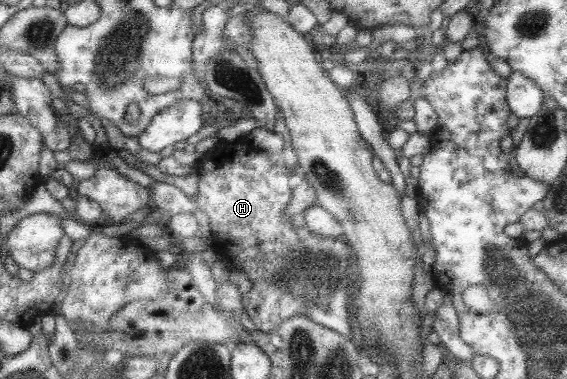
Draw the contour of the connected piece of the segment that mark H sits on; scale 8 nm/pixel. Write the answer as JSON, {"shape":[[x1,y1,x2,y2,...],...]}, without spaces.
{"shape":[[247,138,231,143,218,142,206,154,196,160,198,172,196,202,186,206,188,210,201,211,207,216,210,226,210,246,216,256,227,263,229,270,238,264,250,281,250,290,241,294,241,305,254,324,256,331,263,333,282,328,284,321,297,314,324,328,350,338,355,329,352,312,348,309,348,286,352,285,346,260,352,255,351,248,342,238,324,238,309,233,304,226,292,227,289,218,284,218,284,207,291,196,288,179,292,175,284,163,272,160,259,148,248,144]]}

